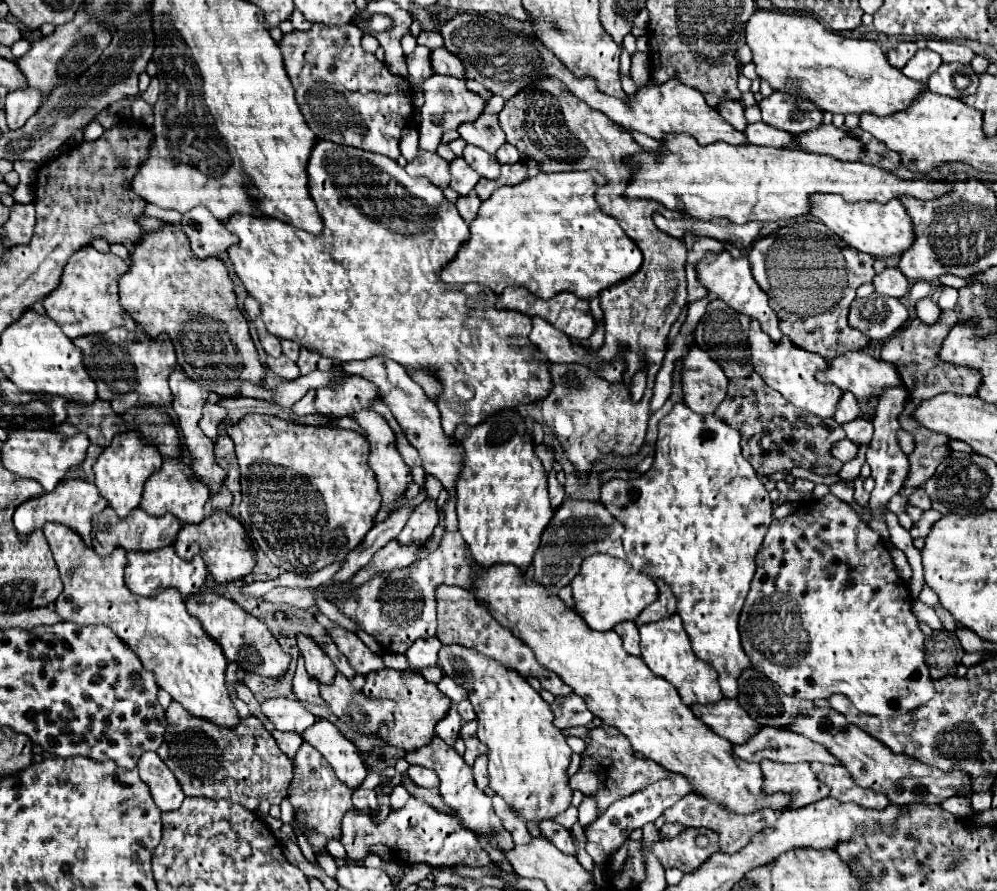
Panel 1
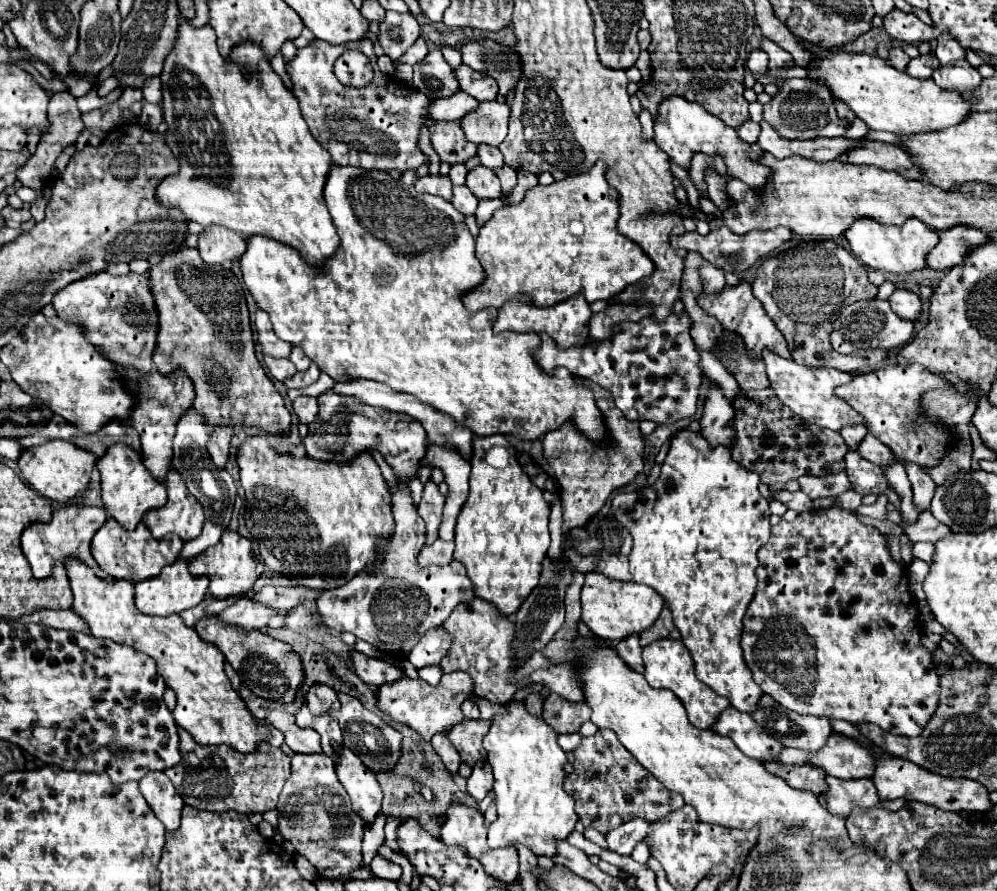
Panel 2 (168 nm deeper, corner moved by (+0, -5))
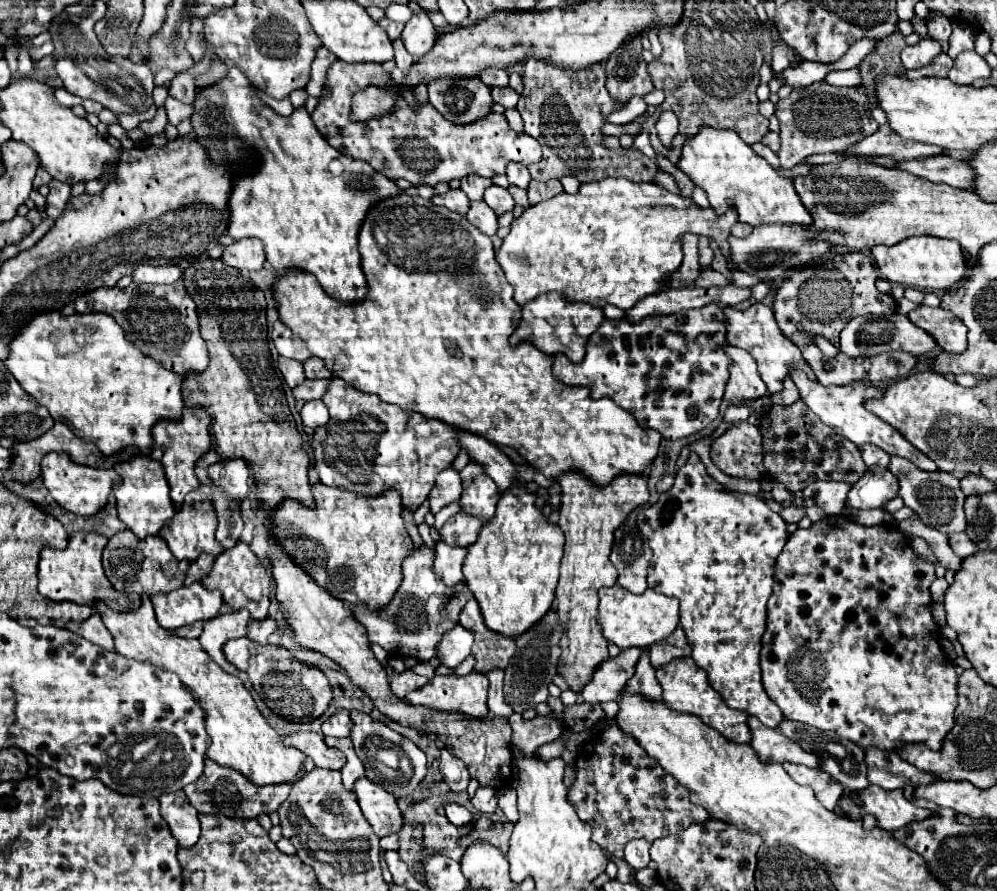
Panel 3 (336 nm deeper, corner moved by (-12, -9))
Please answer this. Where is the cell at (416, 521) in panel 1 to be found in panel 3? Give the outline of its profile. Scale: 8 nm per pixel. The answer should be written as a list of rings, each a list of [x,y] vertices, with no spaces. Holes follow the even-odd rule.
[[[452,467],[444,469],[442,473],[438,473],[436,485],[428,495],[428,503],[430,503],[430,511],[438,513],[442,507],[454,503],[460,499],[462,493],[462,479],[460,473]]]

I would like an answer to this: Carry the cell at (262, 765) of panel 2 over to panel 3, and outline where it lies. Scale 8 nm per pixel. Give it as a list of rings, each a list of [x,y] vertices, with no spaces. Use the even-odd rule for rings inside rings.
[[[206,759],[204,775],[192,785],[184,787],[184,793],[192,807],[196,807],[200,813],[218,811],[226,817],[240,817],[240,819],[256,819],[262,813],[272,813],[280,807],[280,803],[288,797],[292,783],[286,783],[286,787],[254,787],[248,779],[242,779],[236,771],[230,771],[228,767],[218,767],[218,763],[210,763]]]

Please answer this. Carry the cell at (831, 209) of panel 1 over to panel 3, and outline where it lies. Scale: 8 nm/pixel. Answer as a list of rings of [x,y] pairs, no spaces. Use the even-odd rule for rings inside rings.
[[[914,237],[898,243],[898,247],[872,247],[872,255],[884,279],[890,283],[900,283],[906,287],[916,287],[920,291],[946,291],[964,279],[968,261],[962,255],[958,241],[946,241],[938,237]]]

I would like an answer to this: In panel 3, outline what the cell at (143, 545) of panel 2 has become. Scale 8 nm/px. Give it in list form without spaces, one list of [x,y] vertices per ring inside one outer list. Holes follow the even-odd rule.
[[[132,531],[116,533],[106,549],[104,549],[104,573],[112,587],[118,593],[138,593],[138,595],[156,595],[156,593],[170,593],[174,589],[180,589],[186,579],[188,565],[186,561],[176,561],[174,555],[170,555],[170,549],[166,547],[164,539],[150,537],[150,539],[138,539]]]

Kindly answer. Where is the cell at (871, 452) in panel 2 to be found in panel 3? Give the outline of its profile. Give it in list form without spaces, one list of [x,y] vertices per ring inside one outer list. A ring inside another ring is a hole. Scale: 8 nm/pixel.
[[[892,457],[888,469],[898,477],[898,483],[900,483],[898,495],[904,499],[904,505],[910,507],[920,517],[922,523],[946,535],[966,531],[968,527],[966,515],[964,515],[966,495],[960,491],[960,481],[954,475],[944,473],[944,471],[932,471],[932,473],[920,471],[918,467],[914,467],[910,461],[902,457]]]

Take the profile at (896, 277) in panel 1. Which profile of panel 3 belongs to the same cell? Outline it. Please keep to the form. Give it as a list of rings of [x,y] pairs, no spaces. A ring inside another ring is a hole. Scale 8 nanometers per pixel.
[[[920,305],[916,311],[912,311],[908,315],[908,319],[924,329],[928,335],[932,335],[936,339],[936,343],[940,345],[940,349],[944,349],[946,353],[958,355],[964,353],[968,347],[966,341],[966,325],[950,311],[946,309],[934,309],[934,307],[926,307]]]

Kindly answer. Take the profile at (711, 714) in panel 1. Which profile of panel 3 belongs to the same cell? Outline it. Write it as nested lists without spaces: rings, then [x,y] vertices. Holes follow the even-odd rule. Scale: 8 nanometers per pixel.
[[[748,719],[750,731],[752,731],[752,747],[762,759],[762,763],[800,763],[806,767],[820,767],[820,759],[816,753],[804,751],[798,743],[782,735],[780,731],[770,731],[770,727],[764,727],[758,723],[758,719]]]

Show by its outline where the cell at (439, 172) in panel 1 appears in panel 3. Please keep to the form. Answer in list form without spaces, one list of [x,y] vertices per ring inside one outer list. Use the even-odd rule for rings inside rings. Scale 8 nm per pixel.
[[[450,189],[444,195],[436,195],[436,197],[432,197],[432,203],[446,207],[446,209],[460,213],[460,215],[466,215],[468,207],[470,207],[470,201],[466,199],[466,195],[462,195],[462,189]]]

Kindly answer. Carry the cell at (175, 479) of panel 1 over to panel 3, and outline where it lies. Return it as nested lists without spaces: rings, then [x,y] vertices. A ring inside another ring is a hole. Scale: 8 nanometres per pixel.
[[[182,504],[180,513],[174,515],[166,527],[162,527],[160,537],[168,543],[172,555],[182,561],[196,561],[198,555],[208,553],[218,557],[224,547],[216,541],[218,519],[214,510],[190,509]]]

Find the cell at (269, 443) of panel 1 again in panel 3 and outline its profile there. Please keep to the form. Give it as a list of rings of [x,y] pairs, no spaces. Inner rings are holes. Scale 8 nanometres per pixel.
[[[312,485],[312,489],[316,501],[314,509],[286,501],[278,509],[278,515],[274,515],[272,525],[278,543],[294,557],[302,569],[306,569],[306,573],[314,577],[320,587],[328,589],[334,597],[344,599],[350,605],[364,605],[372,611],[384,609],[402,583],[402,561],[412,553],[412,541],[402,519],[402,503],[398,493],[386,491],[380,497],[362,497],[326,485]]]

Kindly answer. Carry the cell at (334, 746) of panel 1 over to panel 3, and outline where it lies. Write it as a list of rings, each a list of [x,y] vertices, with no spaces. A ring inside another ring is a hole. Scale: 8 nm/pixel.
[[[366,777],[358,779],[354,791],[356,791],[358,803],[366,821],[372,825],[374,833],[380,839],[390,833],[400,831],[400,827],[404,825],[402,813],[396,805],[396,799],[390,793],[386,793],[376,783],[370,783]]]

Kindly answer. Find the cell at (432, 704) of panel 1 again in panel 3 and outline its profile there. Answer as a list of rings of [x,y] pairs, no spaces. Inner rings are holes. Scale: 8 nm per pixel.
[[[472,671],[470,675],[464,677],[438,675],[422,689],[406,695],[406,701],[412,705],[462,711],[472,717],[488,715],[486,699],[488,699],[488,677],[478,671]]]

